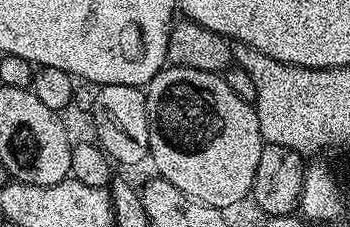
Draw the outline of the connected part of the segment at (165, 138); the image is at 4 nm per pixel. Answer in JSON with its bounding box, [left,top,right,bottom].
[144,65,264,211]

